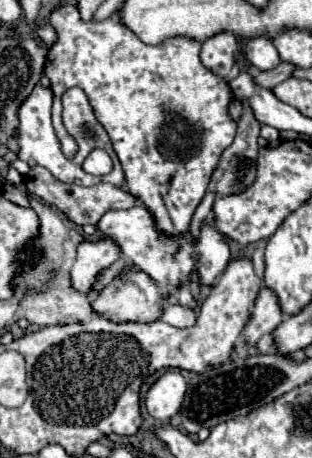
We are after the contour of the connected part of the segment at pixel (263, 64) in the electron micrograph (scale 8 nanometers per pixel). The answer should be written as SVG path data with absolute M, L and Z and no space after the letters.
M266 36L248 40L248 44L246 44L246 58L258 70L270 70L270 68L276 68L280 64L278 50L272 44L272 40L266 38Z

